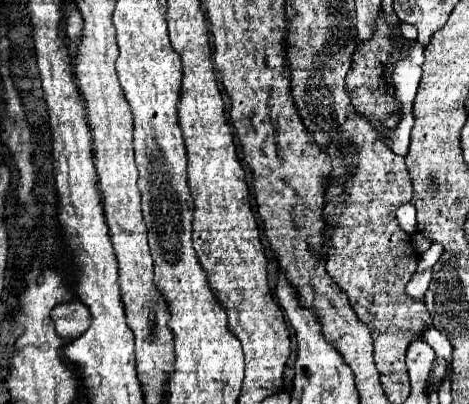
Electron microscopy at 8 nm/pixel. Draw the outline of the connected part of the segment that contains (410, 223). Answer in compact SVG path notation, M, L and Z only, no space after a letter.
M406 203L402 205L398 211L396 211L396 219L398 219L398 225L402 231L406 231L408 235L412 235L416 231L416 209L412 203Z

